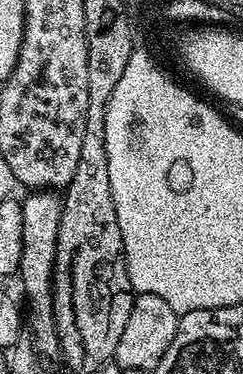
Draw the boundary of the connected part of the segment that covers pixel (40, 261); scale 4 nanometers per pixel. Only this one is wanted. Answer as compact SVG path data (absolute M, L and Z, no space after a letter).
M35 189L28 199L22 200L24 211L24 248L17 274L23 282L23 291L27 294L25 311L29 316L29 335L40 356L58 356L60 354L58 331L54 321L54 297L52 279L54 277L55 254L57 253L58 226L61 225L63 200L54 190Z

